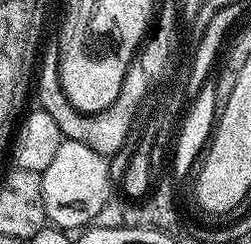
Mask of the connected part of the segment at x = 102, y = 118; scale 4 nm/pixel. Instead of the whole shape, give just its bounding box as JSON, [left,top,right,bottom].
[38,59,152,159]

